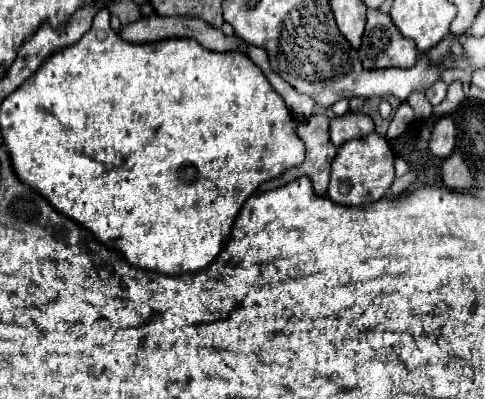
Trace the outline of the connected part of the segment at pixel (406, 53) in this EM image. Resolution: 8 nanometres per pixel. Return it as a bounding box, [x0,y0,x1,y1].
[358,9,418,69]

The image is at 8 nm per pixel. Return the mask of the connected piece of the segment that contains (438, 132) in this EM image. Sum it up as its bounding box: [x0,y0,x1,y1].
[429,117,456,157]

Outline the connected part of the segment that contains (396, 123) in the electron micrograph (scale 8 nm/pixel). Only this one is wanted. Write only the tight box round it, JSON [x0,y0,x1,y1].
[386,103,414,139]

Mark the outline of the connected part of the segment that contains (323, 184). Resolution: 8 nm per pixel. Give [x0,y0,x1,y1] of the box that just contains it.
[272,115,336,195]

